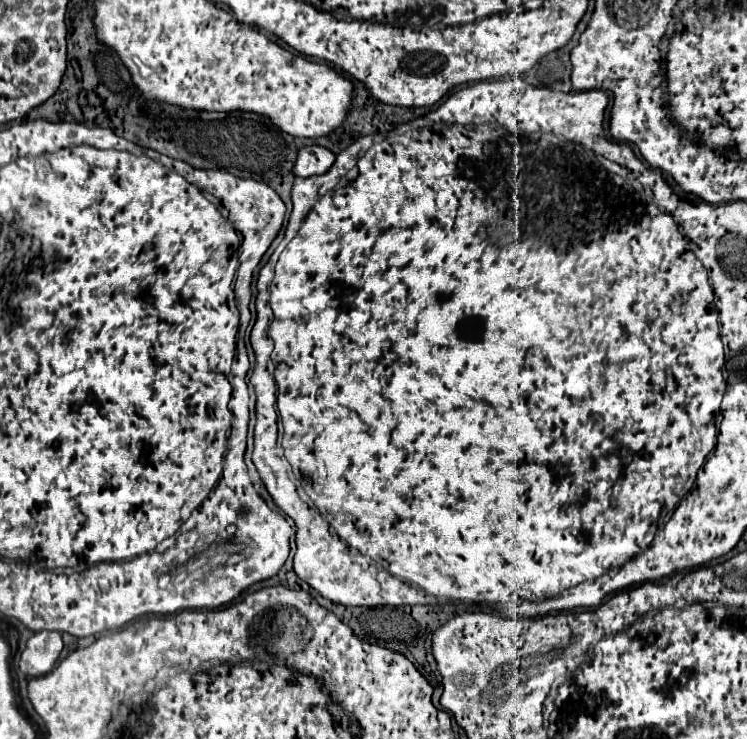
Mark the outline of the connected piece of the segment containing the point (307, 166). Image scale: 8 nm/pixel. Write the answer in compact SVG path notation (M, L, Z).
M307 145L299 151L299 157L295 161L295 175L297 177L311 177L311 175L323 175L333 165L335 155L321 145Z

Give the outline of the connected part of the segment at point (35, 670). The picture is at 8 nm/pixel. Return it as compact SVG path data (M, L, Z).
M39 631L29 641L19 659L19 669L31 677L49 673L63 651L59 631Z

